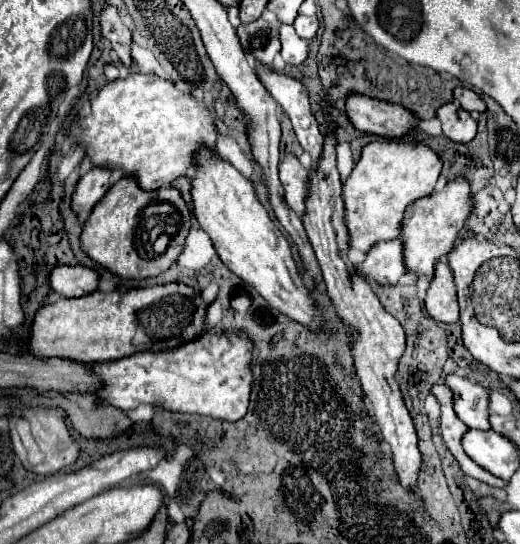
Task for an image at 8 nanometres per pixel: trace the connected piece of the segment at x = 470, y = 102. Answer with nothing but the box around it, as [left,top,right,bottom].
[454,86,486,112]

